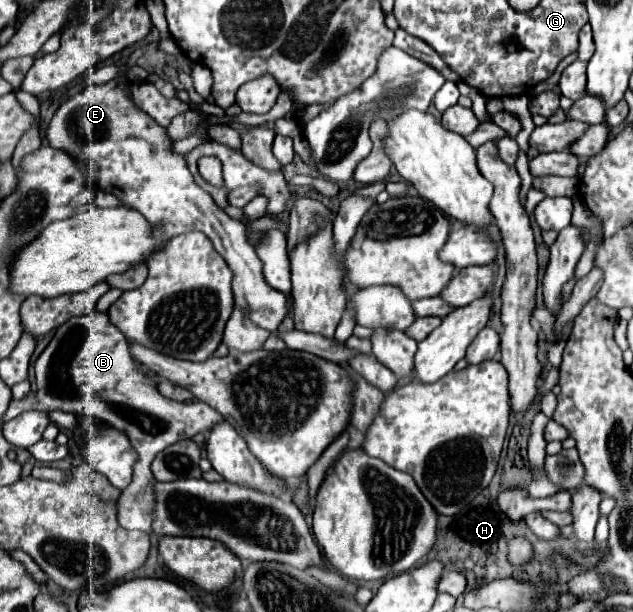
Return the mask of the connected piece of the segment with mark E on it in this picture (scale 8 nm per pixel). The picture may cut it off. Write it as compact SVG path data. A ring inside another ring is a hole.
M119 78L101 86L87 86L83 92L63 102L47 128L49 146L67 150L73 158L97 162L99 188L139 210L149 220L155 240L163 242L191 230L207 234L215 250L233 270L235 304L245 310L259 328L269 332L277 330L281 320L287 316L287 300L285 294L263 284L261 260L255 254L255 248L247 244L245 226L219 210L211 196L195 184L183 156L171 152L167 130L159 128L151 118L143 116L143 112L127 108L123 88L127 88L127 80Z

